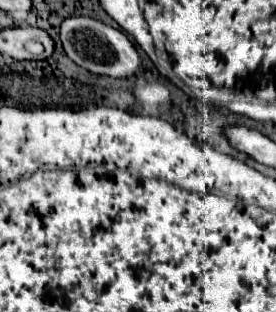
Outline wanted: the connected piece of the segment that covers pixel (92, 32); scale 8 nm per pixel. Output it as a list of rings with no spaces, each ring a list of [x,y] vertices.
[[[69,17],[61,25],[61,43],[65,53],[83,69],[109,75],[109,77],[135,77],[141,71],[141,51],[133,47],[133,41],[119,29],[109,27],[97,19],[89,17]]]

